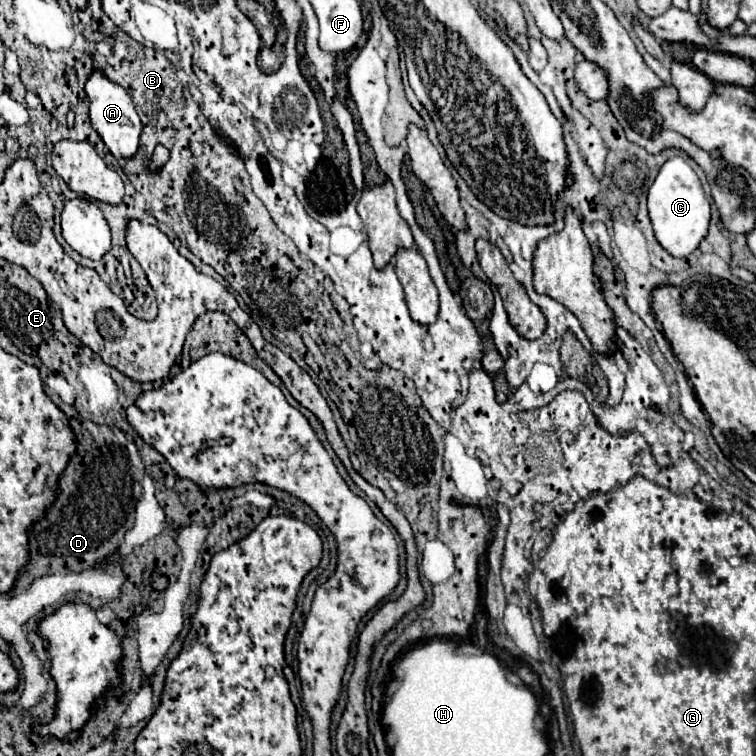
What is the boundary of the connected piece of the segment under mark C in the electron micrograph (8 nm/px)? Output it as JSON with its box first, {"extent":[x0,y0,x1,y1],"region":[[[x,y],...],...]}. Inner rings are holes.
{"extent":[648,157,710,257],"region":[[[672,157],[660,167],[660,173],[648,191],[648,211],[658,243],[672,257],[688,257],[708,233],[710,203],[706,201],[698,175],[682,157]]]}

